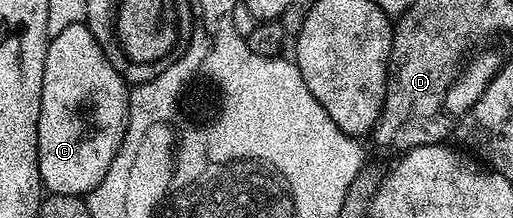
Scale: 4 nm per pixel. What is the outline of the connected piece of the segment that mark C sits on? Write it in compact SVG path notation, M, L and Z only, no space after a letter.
M87 22L70 25L66 29L62 29L62 33L49 38L48 48L46 49L46 65L42 73L42 105L38 117L38 169L40 170L40 182L45 192L53 195L78 195L84 197L98 186L102 181L102 177L106 177L106 169L110 169L110 161L114 161L114 157L124 140L124 130L128 128L129 90L129 84L118 73L118 69L114 69L114 65L110 65L106 53L102 53L94 33L90 33Z

